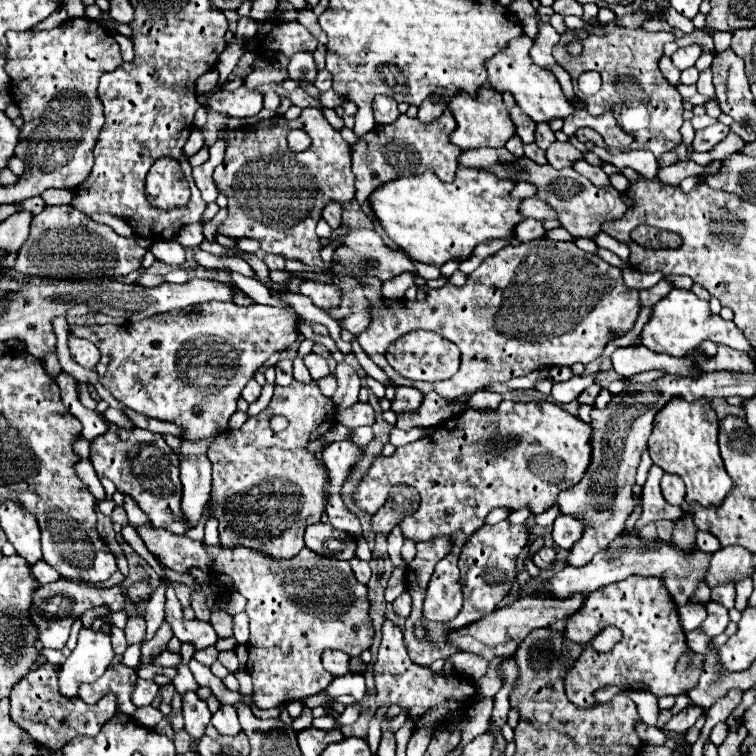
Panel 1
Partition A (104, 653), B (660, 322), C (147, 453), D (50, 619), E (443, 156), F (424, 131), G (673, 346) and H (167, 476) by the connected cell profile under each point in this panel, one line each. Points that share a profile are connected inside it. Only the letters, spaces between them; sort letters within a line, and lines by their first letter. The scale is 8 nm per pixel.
A
B G
C H
D
E F

